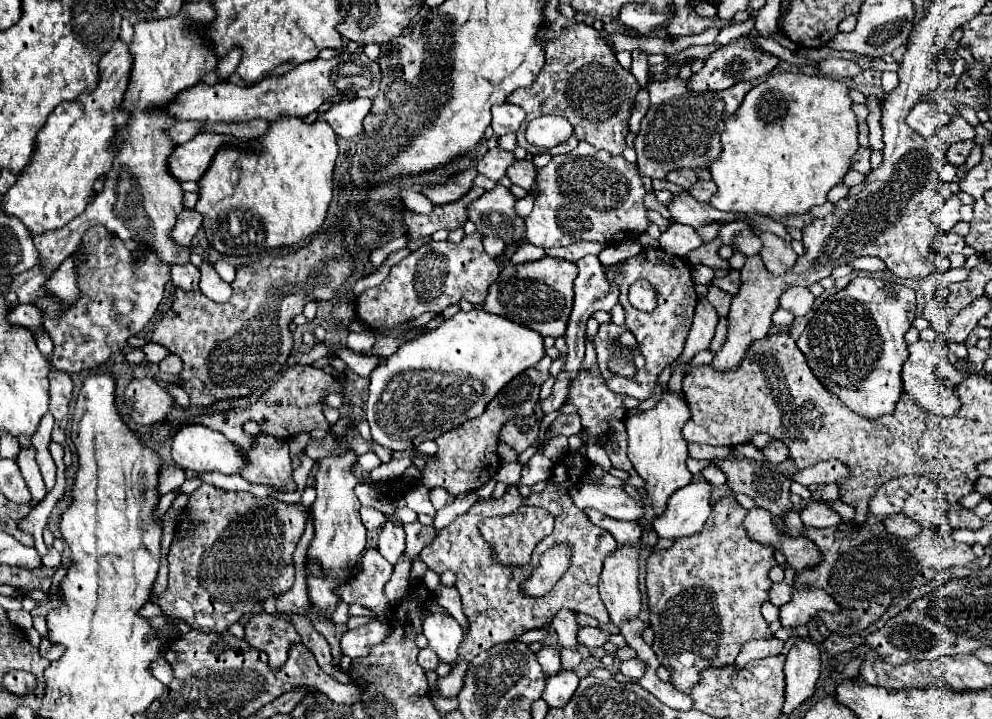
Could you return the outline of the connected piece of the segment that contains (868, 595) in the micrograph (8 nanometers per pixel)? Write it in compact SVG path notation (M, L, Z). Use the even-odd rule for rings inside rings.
M902 476L880 486L870 498L868 522L844 522L832 528L804 526L802 536L812 540L820 550L820 562L796 574L794 584L798 590L820 588L836 600L840 610L836 614L818 614L818 620L836 634L858 634L890 606L892 598L910 592L912 588L928 584L936 574L952 566L966 566L974 560L968 544L954 542L946 518L946 500L936 484L922 476ZM902 513L920 522L922 534L912 540L888 536L882 520L892 514Z

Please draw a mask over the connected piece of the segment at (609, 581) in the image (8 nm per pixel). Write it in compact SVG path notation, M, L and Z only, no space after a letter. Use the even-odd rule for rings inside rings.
M618 546L618 550L604 562L604 570L602 570L600 584L598 584L600 598L610 614L610 622L616 628L620 628L624 622L638 618L638 612L640 612L642 598L640 598L640 590L638 590L638 552L640 552L640 548L626 550L624 546Z

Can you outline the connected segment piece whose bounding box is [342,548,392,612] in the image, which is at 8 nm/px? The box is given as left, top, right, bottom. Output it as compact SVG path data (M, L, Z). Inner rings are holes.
M370 548L362 556L362 568L354 576L354 582L342 590L342 600L348 604L360 604L368 607L371 611L377 612L386 609L389 603L384 598L384 584L392 576L392 566L386 562L378 550Z

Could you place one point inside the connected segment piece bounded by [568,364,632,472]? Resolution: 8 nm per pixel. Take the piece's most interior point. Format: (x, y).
(602, 411)

